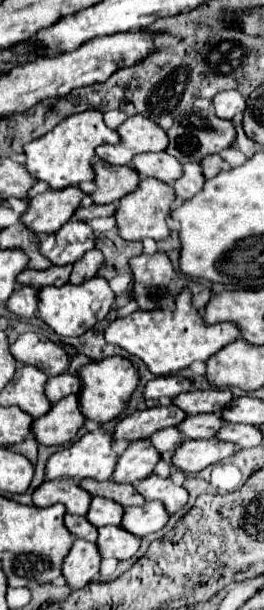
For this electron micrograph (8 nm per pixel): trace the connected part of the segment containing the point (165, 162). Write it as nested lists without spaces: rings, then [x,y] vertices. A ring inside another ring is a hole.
[[[166,152],[138,154],[132,158],[130,166],[138,172],[138,176],[158,178],[160,182],[166,182],[166,184],[172,184],[182,176],[182,164],[174,156],[168,156]]]

